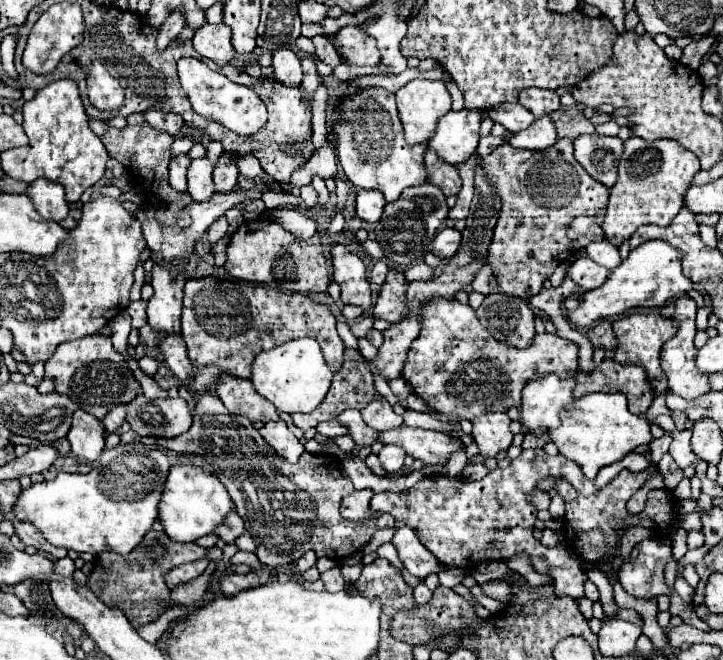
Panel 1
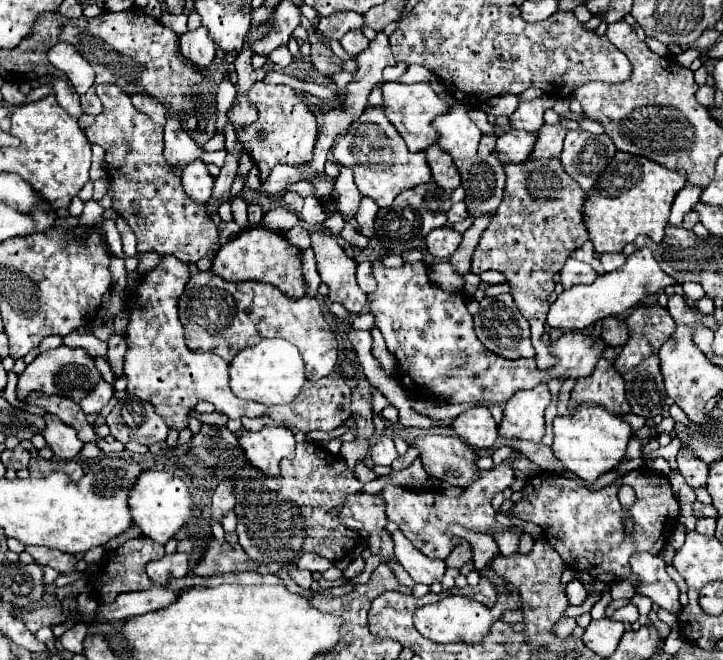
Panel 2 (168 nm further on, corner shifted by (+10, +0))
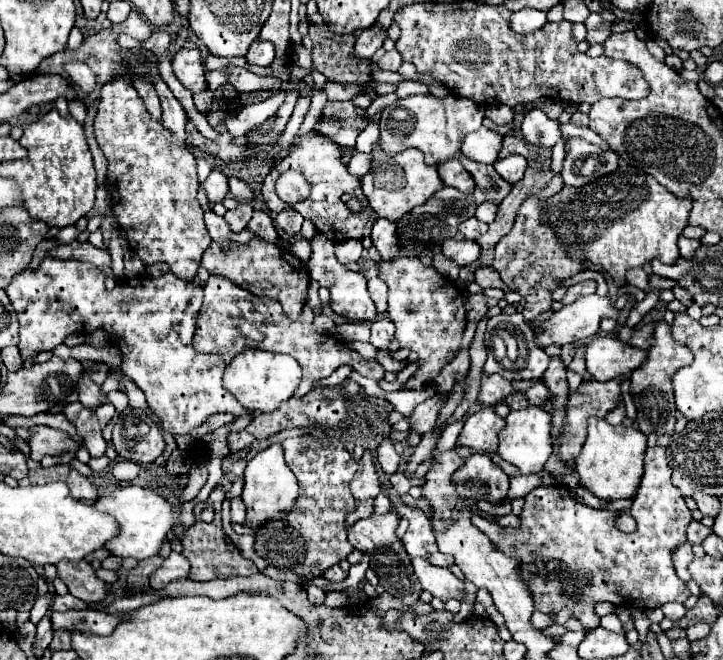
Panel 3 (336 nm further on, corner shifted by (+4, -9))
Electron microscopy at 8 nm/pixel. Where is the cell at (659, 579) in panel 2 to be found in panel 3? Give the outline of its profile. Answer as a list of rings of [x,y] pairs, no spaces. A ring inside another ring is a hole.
[[[666,603],[666,605],[662,605],[662,611],[672,621],[680,621],[686,615],[686,607],[682,603]]]

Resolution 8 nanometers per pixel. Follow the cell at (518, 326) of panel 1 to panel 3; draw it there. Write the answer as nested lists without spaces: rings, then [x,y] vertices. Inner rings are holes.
[[[522,313],[514,315],[496,315],[490,317],[486,323],[486,333],[484,333],[484,345],[488,351],[488,359],[484,365],[484,371],[498,373],[510,381],[528,381],[528,379],[540,379],[542,373],[546,371],[550,357],[544,353],[544,349],[538,349],[534,345],[534,329],[526,323]]]

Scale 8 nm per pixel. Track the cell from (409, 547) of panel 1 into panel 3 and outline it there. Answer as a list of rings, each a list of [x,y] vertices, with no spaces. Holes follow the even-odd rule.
[[[420,557],[412,559],[412,567],[414,567],[414,573],[416,573],[422,589],[430,591],[434,597],[438,597],[442,601],[446,601],[450,597],[462,599],[464,583],[450,569],[434,567]]]

